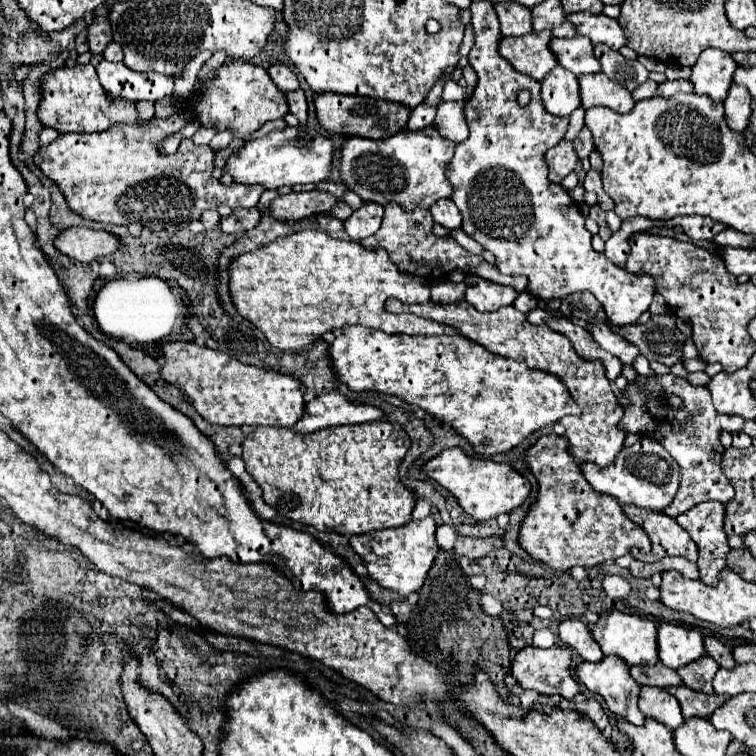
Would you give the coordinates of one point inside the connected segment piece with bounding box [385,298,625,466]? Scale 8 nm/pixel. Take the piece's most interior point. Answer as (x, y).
(594, 436)

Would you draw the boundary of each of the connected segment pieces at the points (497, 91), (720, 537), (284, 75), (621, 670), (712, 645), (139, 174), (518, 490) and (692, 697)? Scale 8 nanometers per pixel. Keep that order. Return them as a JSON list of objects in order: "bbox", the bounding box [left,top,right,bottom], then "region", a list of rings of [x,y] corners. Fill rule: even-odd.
[{"bbox":[447,2,653,324],"region":[[[471,2],[473,4],[473,32],[475,44],[469,52],[469,64],[477,72],[477,86],[473,96],[465,102],[465,120],[469,124],[469,138],[455,148],[455,156],[447,166],[447,180],[453,186],[451,200],[463,214],[463,232],[475,238],[485,250],[495,254],[497,268],[503,274],[515,272],[529,278],[527,292],[535,298],[565,298],[573,292],[589,290],[605,308],[607,318],[613,324],[633,324],[643,312],[647,312],[653,300],[653,278],[637,278],[627,270],[609,262],[603,254],[597,254],[591,246],[591,232],[585,228],[585,218],[573,198],[563,190],[563,186],[553,184],[547,178],[543,154],[551,146],[557,146],[567,132],[569,118],[553,116],[543,110],[539,96],[539,82],[517,74],[501,54],[497,54],[497,42],[501,40],[499,20],[491,2]],[[527,88],[531,92],[531,102],[521,108],[517,102],[517,92]]]},{"bbox":[677,500,729,584],"region":[[[707,500],[677,518],[699,548],[699,580],[705,584],[717,584],[721,568],[725,568],[725,554],[729,552],[727,536],[723,532],[725,506],[717,500]]]},{"bbox":[267,64,299,92],"region":[[[273,64],[273,66],[269,66],[267,74],[271,76],[271,80],[275,82],[275,86],[281,92],[289,92],[289,90],[297,90],[299,88],[297,76],[285,64]]]},{"bbox":[575,656,645,726],"region":[[[605,656],[601,662],[581,662],[575,668],[579,680],[599,694],[607,708],[631,724],[641,726],[645,716],[637,708],[641,686],[631,678],[629,668],[617,656]]]},{"bbox":[705,636,735,668],"region":[[[705,636],[705,652],[713,660],[717,660],[721,668],[733,668],[735,666],[731,650],[719,638],[715,638],[715,636]]]},{"bbox":[33,114,263,230],"region":[[[173,114],[171,118],[157,118],[149,120],[141,126],[135,124],[113,124],[105,132],[95,134],[59,134],[51,144],[41,146],[33,156],[35,164],[41,172],[51,178],[59,190],[63,192],[67,206],[83,218],[95,222],[109,222],[109,224],[129,224],[139,222],[147,228],[163,230],[167,226],[181,226],[185,228],[189,222],[199,220],[203,210],[217,208],[217,204],[227,204],[235,208],[253,208],[263,194],[263,186],[241,186],[231,184],[225,186],[217,178],[213,178],[213,156],[215,152],[209,146],[195,146],[193,140],[183,140],[175,154],[159,154],[157,144],[169,136],[179,132],[187,126],[189,118],[185,114]]]},{"bbox":[421,448,531,520],"region":[[[461,448],[443,450],[435,458],[431,458],[421,470],[431,480],[449,490],[457,498],[461,508],[475,520],[489,520],[497,518],[499,514],[509,514],[513,508],[521,506],[531,492],[529,480],[513,470],[509,464],[499,464],[489,458],[467,456]]]},{"bbox":[667,686,727,718],"region":[[[669,686],[667,692],[673,694],[679,700],[685,718],[689,718],[689,716],[709,718],[711,712],[727,700],[727,696],[717,696],[717,694],[709,696],[709,694],[703,694],[703,692],[695,692],[687,686],[677,686],[677,688]]]}]

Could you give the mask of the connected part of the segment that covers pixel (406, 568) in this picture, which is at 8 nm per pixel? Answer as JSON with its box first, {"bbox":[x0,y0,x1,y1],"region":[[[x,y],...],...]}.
{"bbox":[349,516,439,596],"region":[[[427,516],[423,520],[411,520],[401,528],[383,528],[351,536],[349,544],[363,560],[367,576],[371,580],[375,580],[383,588],[395,590],[401,596],[409,596],[411,592],[417,592],[423,586],[425,576],[439,552],[435,542],[435,528],[437,528],[435,520]]]}

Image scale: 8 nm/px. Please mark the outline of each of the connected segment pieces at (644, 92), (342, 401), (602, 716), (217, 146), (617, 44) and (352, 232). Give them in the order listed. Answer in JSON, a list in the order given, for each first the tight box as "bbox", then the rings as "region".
[{"bbox":[633,80,657,102],"region":[[[647,80],[637,90],[633,90],[633,100],[639,102],[639,100],[645,100],[645,98],[651,98],[655,94],[655,90],[657,90],[657,84],[653,80]]]},{"bbox":[293,392,383,434],"region":[[[329,392],[329,394],[319,394],[307,402],[301,420],[293,426],[293,432],[309,434],[327,426],[363,424],[381,418],[383,418],[381,410],[373,406],[349,402],[343,394]]]},{"bbox":[559,698,609,730],"region":[[[581,698],[581,700],[561,700],[559,708],[577,710],[577,712],[585,714],[587,718],[591,718],[599,726],[599,730],[603,730],[609,724],[609,718],[607,718],[603,706],[597,700],[593,700],[593,698],[591,700],[585,700],[585,698]]]},{"bbox":[209,130,231,152],"region":[[[225,130],[225,132],[217,132],[217,134],[213,136],[213,140],[209,142],[209,146],[217,152],[217,150],[221,150],[221,148],[227,148],[229,142],[231,142],[231,132]]]},{"bbox":[567,12,625,50],"region":[[[577,12],[577,14],[567,14],[567,20],[575,26],[577,34],[587,36],[593,44],[607,44],[613,50],[625,46],[625,32],[621,30],[615,18],[609,18],[605,14]]]},{"bbox":[345,204,383,242],"region":[[[363,204],[359,210],[355,210],[347,220],[345,220],[345,232],[351,240],[361,242],[367,236],[373,236],[383,218],[383,206],[377,204]]]}]

